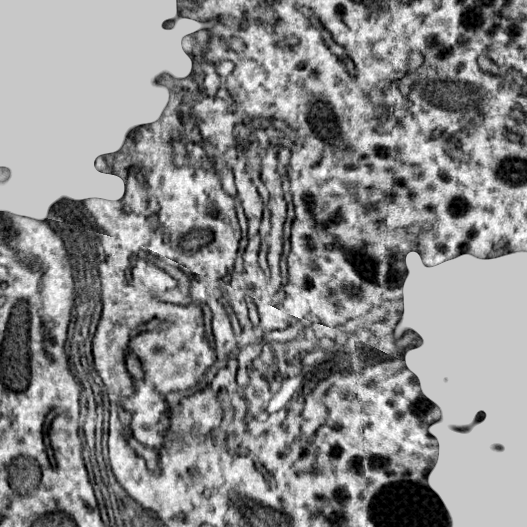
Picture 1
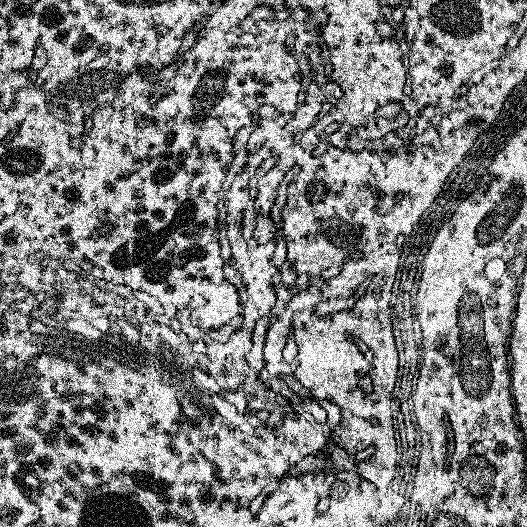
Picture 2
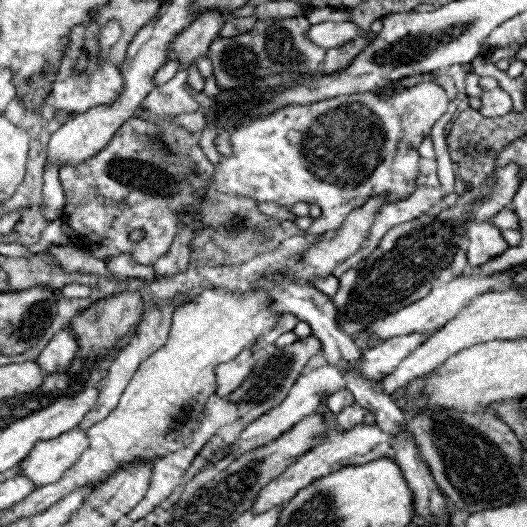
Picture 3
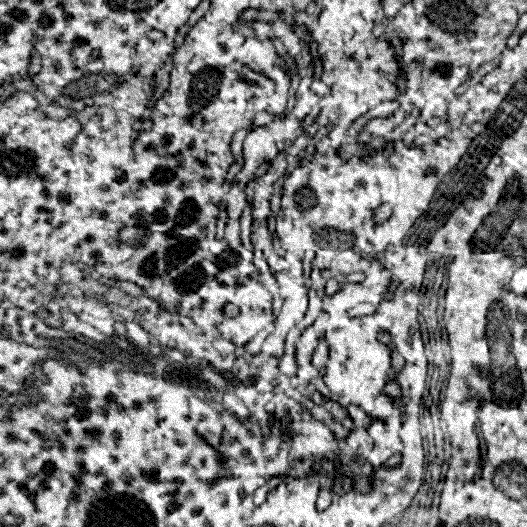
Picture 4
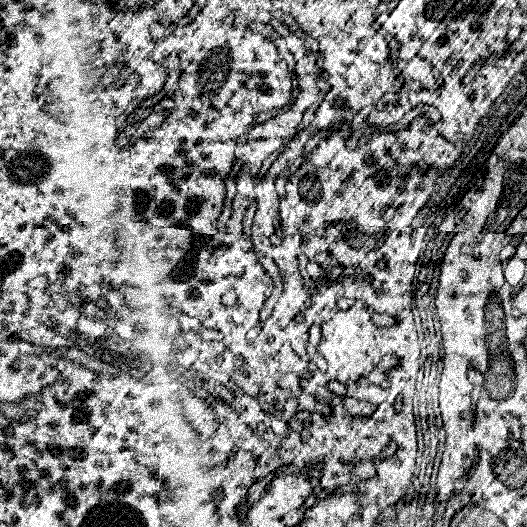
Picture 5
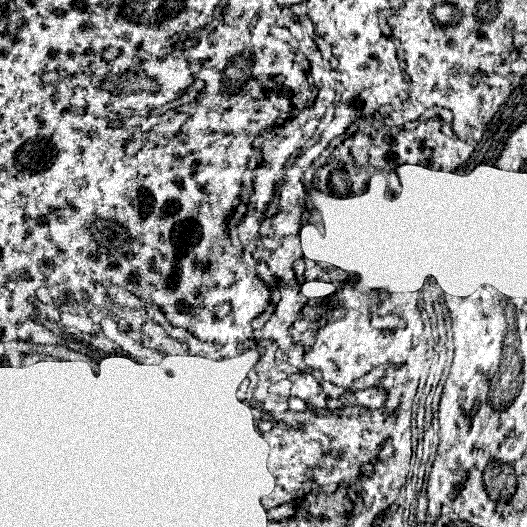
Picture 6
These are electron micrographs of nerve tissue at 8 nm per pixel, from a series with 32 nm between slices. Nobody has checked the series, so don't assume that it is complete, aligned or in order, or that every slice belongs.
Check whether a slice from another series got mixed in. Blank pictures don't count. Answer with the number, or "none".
3

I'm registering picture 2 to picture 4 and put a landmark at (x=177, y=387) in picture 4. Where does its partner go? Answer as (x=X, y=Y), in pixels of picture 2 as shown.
(x=169, y=388)

